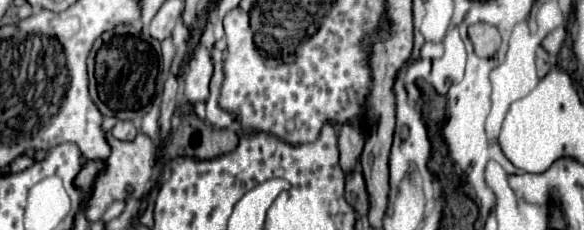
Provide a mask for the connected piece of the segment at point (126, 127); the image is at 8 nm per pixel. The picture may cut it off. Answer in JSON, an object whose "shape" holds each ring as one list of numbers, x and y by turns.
{"shape":[[117,122,111,134,119,140,133,140,137,136,137,128,133,126,133,122]]}

